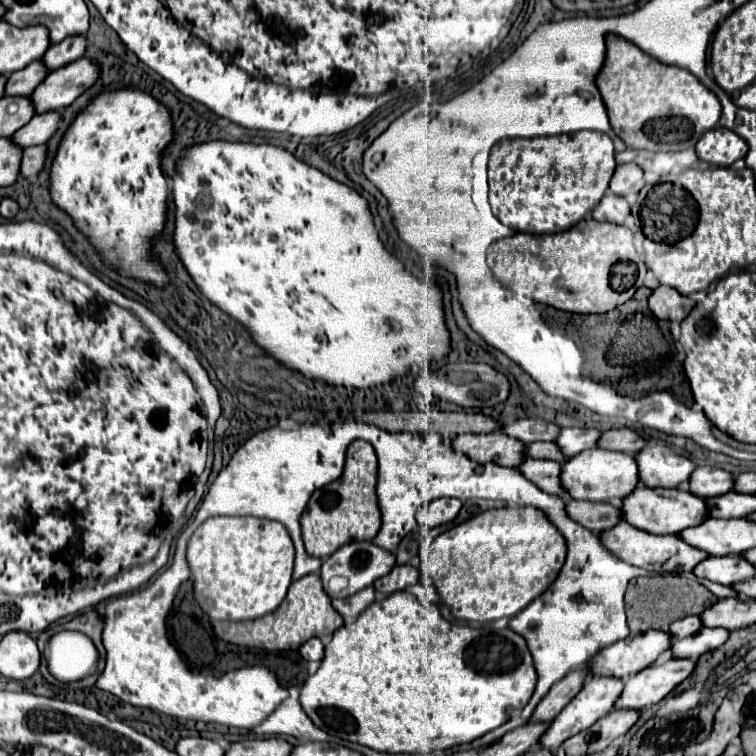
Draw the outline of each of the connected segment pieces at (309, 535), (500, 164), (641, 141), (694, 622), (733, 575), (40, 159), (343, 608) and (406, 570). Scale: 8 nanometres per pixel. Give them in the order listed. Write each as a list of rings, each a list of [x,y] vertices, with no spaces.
[[[353,441],[347,449],[345,471],[339,481],[315,491],[301,515],[303,543],[311,557],[325,559],[341,545],[349,541],[373,539],[381,527],[381,511],[375,495],[377,485],[377,457],[375,449],[367,441]]]
[[[597,131],[499,141],[489,149],[487,201],[495,217],[515,231],[559,233],[595,209],[613,169],[613,141]]]
[[[609,33],[605,37],[605,45],[607,45],[605,63],[595,77],[595,83],[601,91],[601,97],[603,97],[603,103],[607,107],[607,115],[609,115],[609,121],[611,121],[615,135],[619,139],[623,139],[623,143],[629,149],[647,149],[647,151],[693,149],[695,143],[699,141],[699,137],[717,125],[717,121],[721,117],[719,99],[689,71],[655,61],[653,57],[639,51],[633,43],[629,43],[621,35]]]
[[[685,617],[685,619],[679,619],[675,623],[671,623],[669,627],[669,635],[673,639],[683,639],[683,637],[689,637],[689,635],[695,635],[697,631],[701,629],[701,623],[699,623],[699,617]]]
[[[727,555],[727,557],[703,559],[703,563],[699,563],[699,567],[695,567],[693,573],[699,579],[709,579],[721,585],[731,585],[731,583],[753,577],[755,567],[739,555]]]
[[[45,145],[23,149],[21,177],[25,177],[25,179],[37,177],[37,173],[43,169],[43,163],[45,163]]]
[[[365,587],[363,591],[345,597],[345,599],[333,599],[333,607],[335,611],[345,619],[345,621],[353,621],[357,619],[357,615],[361,615],[361,611],[365,611],[371,603],[375,601],[375,589],[373,587]]]
[[[395,565],[391,569],[391,573],[387,573],[383,579],[375,581],[375,589],[379,593],[391,595],[391,593],[403,591],[409,585],[415,585],[415,583],[419,583],[419,571],[415,567],[411,567],[411,565]]]

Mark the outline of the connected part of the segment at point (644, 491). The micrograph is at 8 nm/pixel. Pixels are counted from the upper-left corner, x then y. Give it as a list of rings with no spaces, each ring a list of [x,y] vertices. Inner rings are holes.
[[[645,485],[635,487],[631,495],[627,495],[627,501],[623,501],[623,521],[631,523],[633,527],[639,527],[643,531],[651,531],[655,535],[675,535],[687,527],[699,525],[709,517],[707,505],[701,497],[695,497],[687,489],[651,489]]]

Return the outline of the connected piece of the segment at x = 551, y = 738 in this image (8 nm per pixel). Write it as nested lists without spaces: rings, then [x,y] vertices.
[[[587,677],[585,683],[583,683],[583,687],[581,687],[581,691],[579,691],[579,693],[567,703],[567,707],[551,721],[551,725],[549,725],[547,731],[543,733],[543,739],[539,739],[539,745],[541,745],[543,749],[549,749],[549,751],[559,749],[565,739],[577,735],[577,733],[583,731],[583,729],[589,729],[599,717],[607,715],[607,713],[613,709],[613,705],[615,705],[615,701],[617,701],[617,697],[619,697],[621,691],[623,691],[623,681],[621,681],[621,679],[611,679],[611,677]]]

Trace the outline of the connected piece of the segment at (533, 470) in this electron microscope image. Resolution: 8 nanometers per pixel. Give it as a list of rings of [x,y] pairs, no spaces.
[[[525,459],[519,465],[519,471],[523,471],[525,479],[531,479],[539,489],[551,495],[563,495],[563,487],[559,483],[561,475],[561,463],[549,461],[549,459]]]

